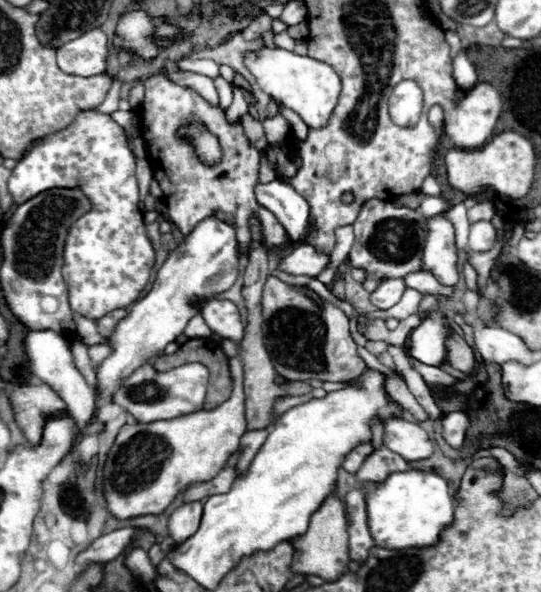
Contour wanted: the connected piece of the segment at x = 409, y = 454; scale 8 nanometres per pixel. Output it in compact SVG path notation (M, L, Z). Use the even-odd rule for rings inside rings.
M388 419L384 423L384 445L406 461L428 459L434 451L434 443L420 423L406 419Z

